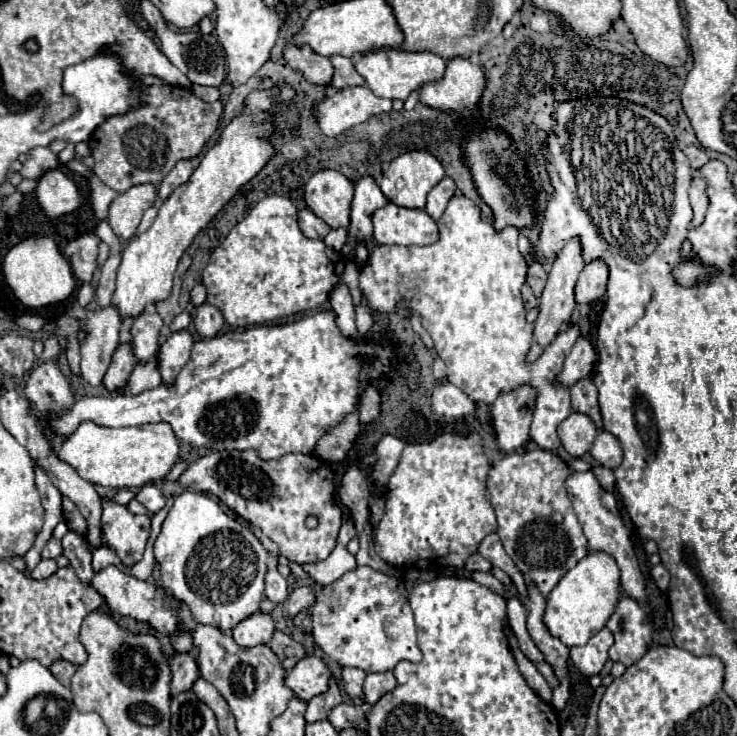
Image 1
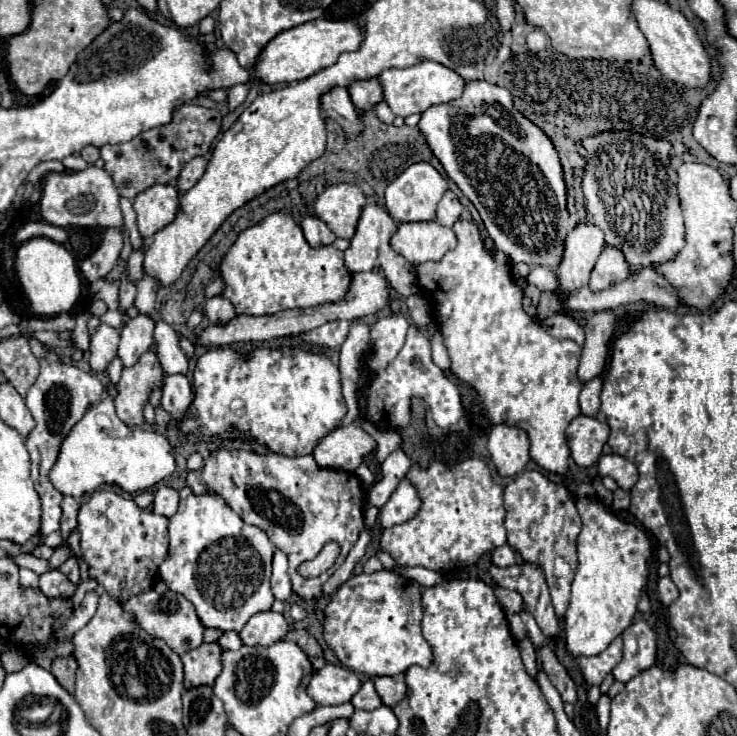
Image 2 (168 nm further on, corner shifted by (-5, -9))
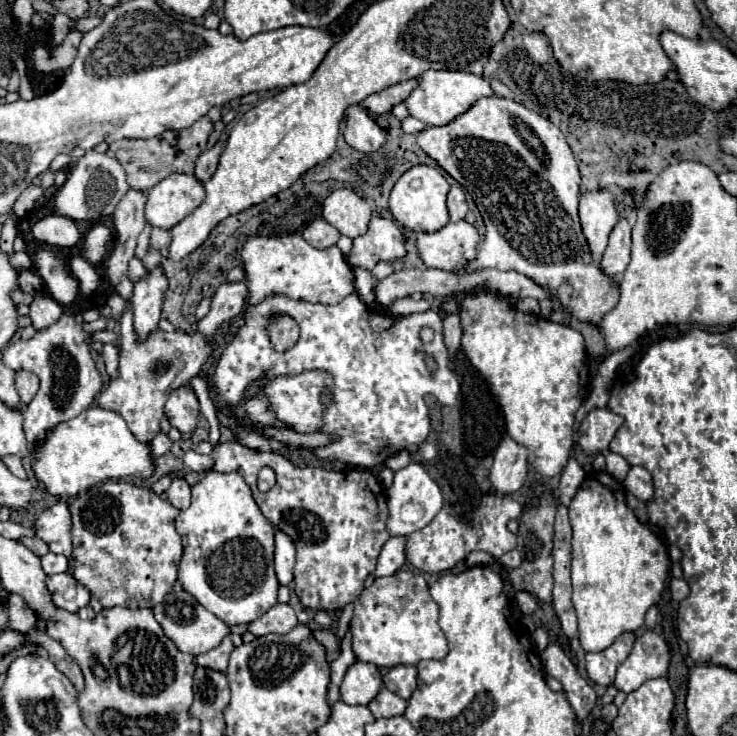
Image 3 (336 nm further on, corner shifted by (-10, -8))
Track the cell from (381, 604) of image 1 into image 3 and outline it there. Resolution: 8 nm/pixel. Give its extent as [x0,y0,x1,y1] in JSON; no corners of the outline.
[349,570,447,668]

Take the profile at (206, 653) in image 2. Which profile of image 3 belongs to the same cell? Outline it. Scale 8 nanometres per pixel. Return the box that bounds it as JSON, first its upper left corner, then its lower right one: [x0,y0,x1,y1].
[195,634,241,672]

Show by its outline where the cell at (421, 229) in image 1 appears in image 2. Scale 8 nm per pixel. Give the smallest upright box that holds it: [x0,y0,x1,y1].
[392,221,456,265]

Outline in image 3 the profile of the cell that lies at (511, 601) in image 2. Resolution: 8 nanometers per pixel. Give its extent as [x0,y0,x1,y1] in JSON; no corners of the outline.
[515,592,539,614]

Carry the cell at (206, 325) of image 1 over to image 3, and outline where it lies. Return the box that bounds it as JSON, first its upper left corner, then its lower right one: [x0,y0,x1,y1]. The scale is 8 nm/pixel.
[197,282,247,340]

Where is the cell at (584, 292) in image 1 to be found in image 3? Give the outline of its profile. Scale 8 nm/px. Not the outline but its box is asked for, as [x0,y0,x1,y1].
[601,218,633,278]

